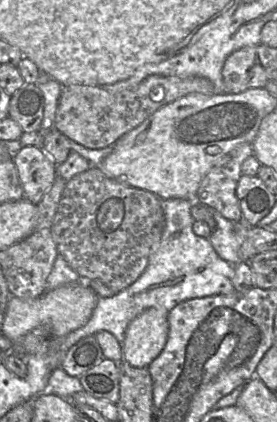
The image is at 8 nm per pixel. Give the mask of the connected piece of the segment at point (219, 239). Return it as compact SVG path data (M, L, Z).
M210 207L208 209L217 224L209 240L218 256L234 266L242 261L240 248L247 236L247 231L253 226L248 225L243 219L230 221L215 209Z

